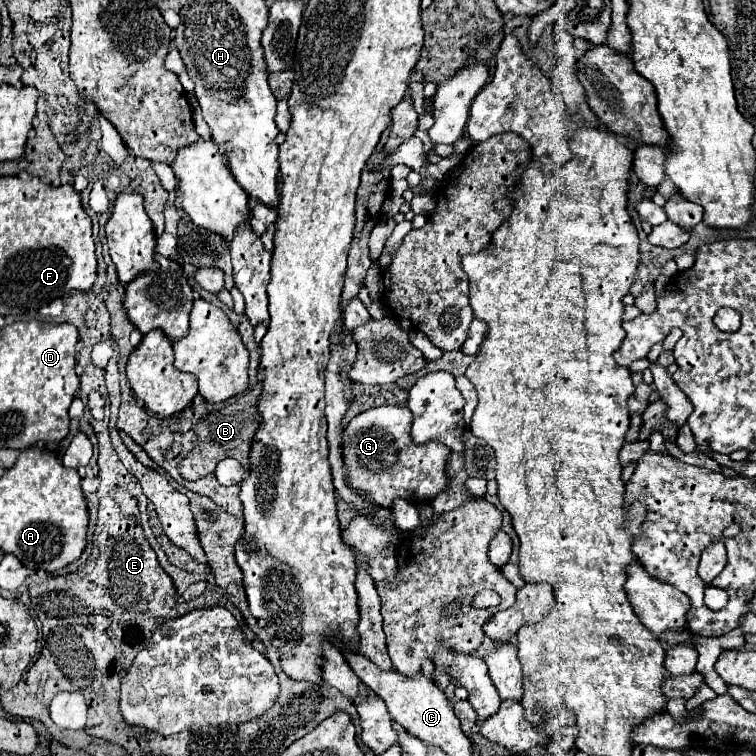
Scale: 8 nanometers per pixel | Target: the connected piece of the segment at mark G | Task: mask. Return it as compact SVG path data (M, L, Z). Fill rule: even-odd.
M378 406L358 414L344 428L344 460L348 464L348 484L360 494L370 494L370 498L392 508L394 500L402 498L412 504L430 504L440 492L448 490L450 478L446 474L448 446L440 442L428 442L416 446L410 438L412 414L406 406Z

